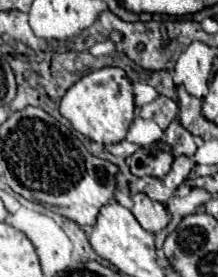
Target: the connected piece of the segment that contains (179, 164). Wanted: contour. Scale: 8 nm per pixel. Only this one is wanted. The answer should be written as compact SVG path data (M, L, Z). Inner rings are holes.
M186 155L176 157L176 159L174 159L174 163L172 163L172 169L170 169L170 171L168 171L168 175L162 179L164 189L166 189L164 199L152 200L159 202L170 200L174 196L174 192L178 188L178 185L186 181L186 177L188 177L188 173L190 173L190 171L192 171L192 161L190 161Z

